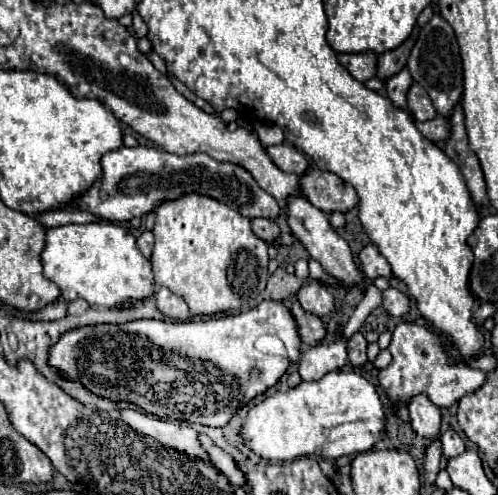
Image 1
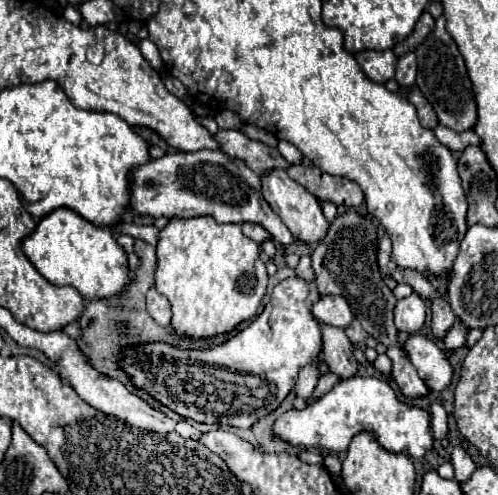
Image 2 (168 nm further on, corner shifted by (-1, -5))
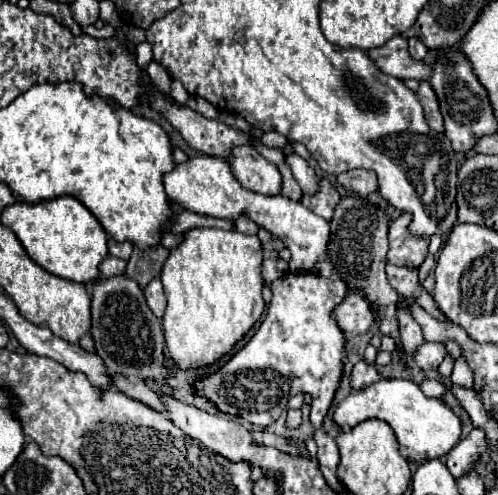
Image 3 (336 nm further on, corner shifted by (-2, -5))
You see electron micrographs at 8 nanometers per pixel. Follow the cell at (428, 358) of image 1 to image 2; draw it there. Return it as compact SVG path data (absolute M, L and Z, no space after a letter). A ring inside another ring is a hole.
M417 332L405 340L403 348L429 390L443 392L451 384L455 370L449 362L447 352L439 348L433 338L427 338Z

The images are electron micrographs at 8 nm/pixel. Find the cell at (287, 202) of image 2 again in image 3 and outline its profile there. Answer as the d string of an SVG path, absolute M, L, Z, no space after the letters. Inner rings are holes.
M250 144L234 146L228 156L228 164L234 178L244 188L258 194L266 194L266 196L280 194L282 176L278 168L272 162L268 162L262 154L258 154L254 146Z

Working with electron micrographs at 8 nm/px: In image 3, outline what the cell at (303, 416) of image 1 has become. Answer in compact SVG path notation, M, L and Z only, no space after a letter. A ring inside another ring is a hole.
M380 380L360 392L352 392L334 412L334 422L338 426L356 426L366 418L380 418L388 422L398 438L402 456L412 462L424 462L432 458L446 456L460 440L462 420L442 398L428 398L410 380Z

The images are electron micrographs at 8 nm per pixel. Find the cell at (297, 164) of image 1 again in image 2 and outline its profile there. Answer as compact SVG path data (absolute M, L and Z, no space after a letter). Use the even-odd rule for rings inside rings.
M221 130L217 136L221 144L221 152L243 160L253 172L269 172L269 168L283 168L287 170L291 164L277 152L277 148L267 146L263 142L249 140L245 134L237 130Z

